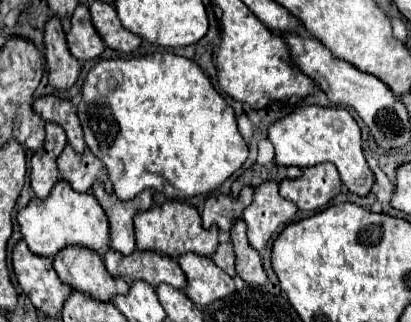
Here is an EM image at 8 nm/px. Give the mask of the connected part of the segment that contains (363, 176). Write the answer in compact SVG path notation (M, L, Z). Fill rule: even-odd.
M303 106L289 116L277 120L267 128L267 138L275 148L275 162L279 166L313 166L331 162L337 166L343 184L357 196L367 196L373 186L373 172L367 166L361 148L361 128L345 108Z

